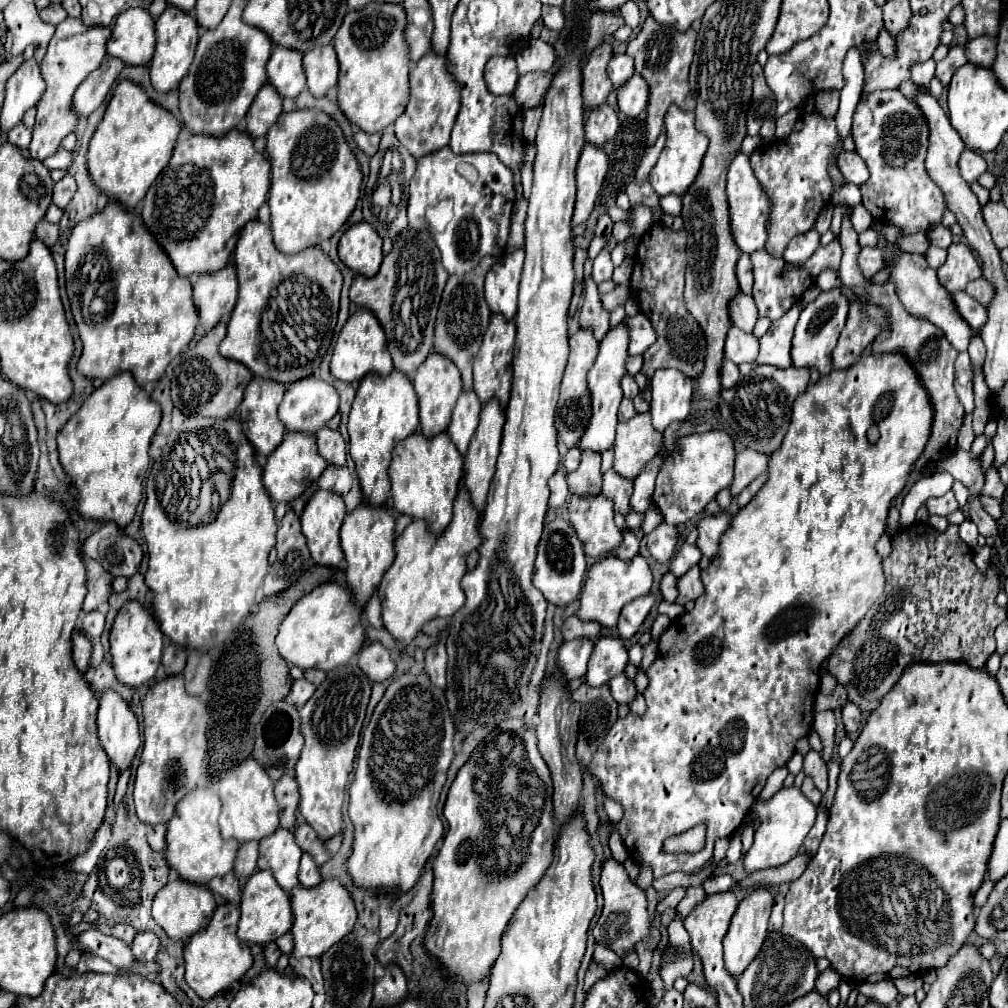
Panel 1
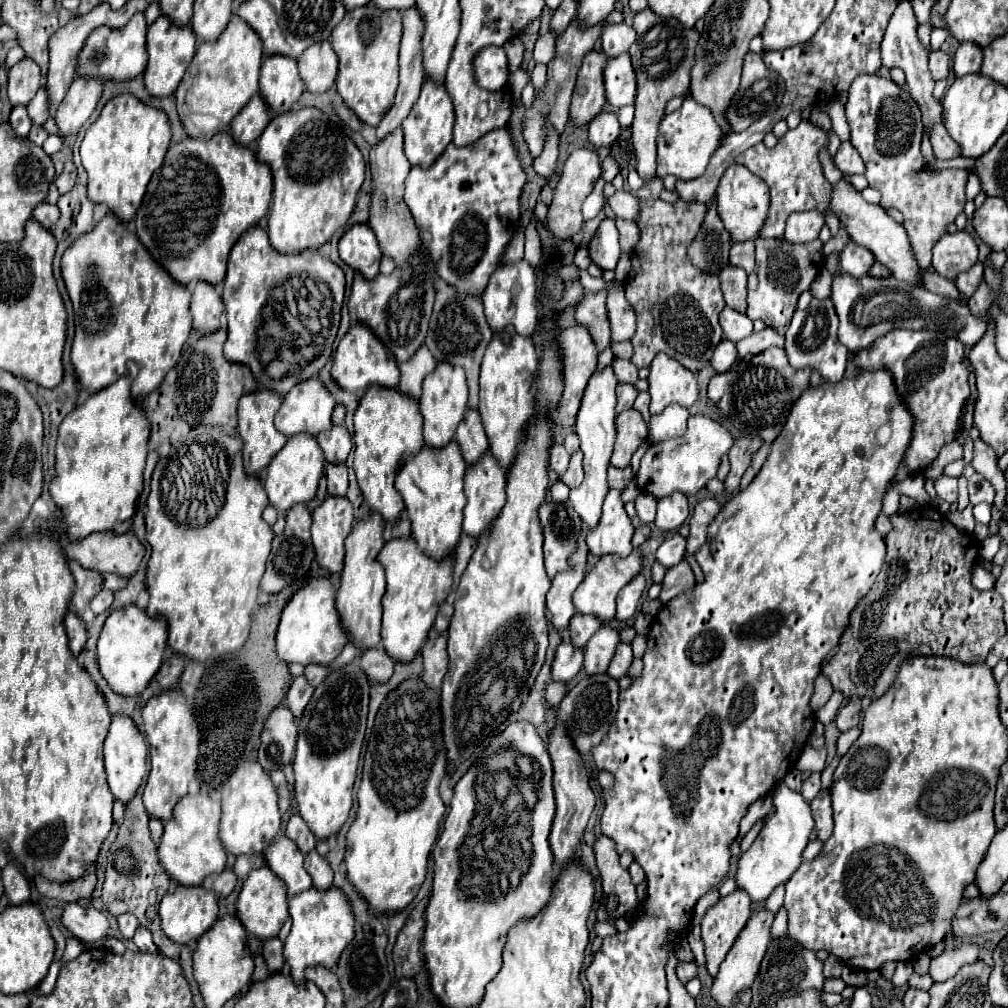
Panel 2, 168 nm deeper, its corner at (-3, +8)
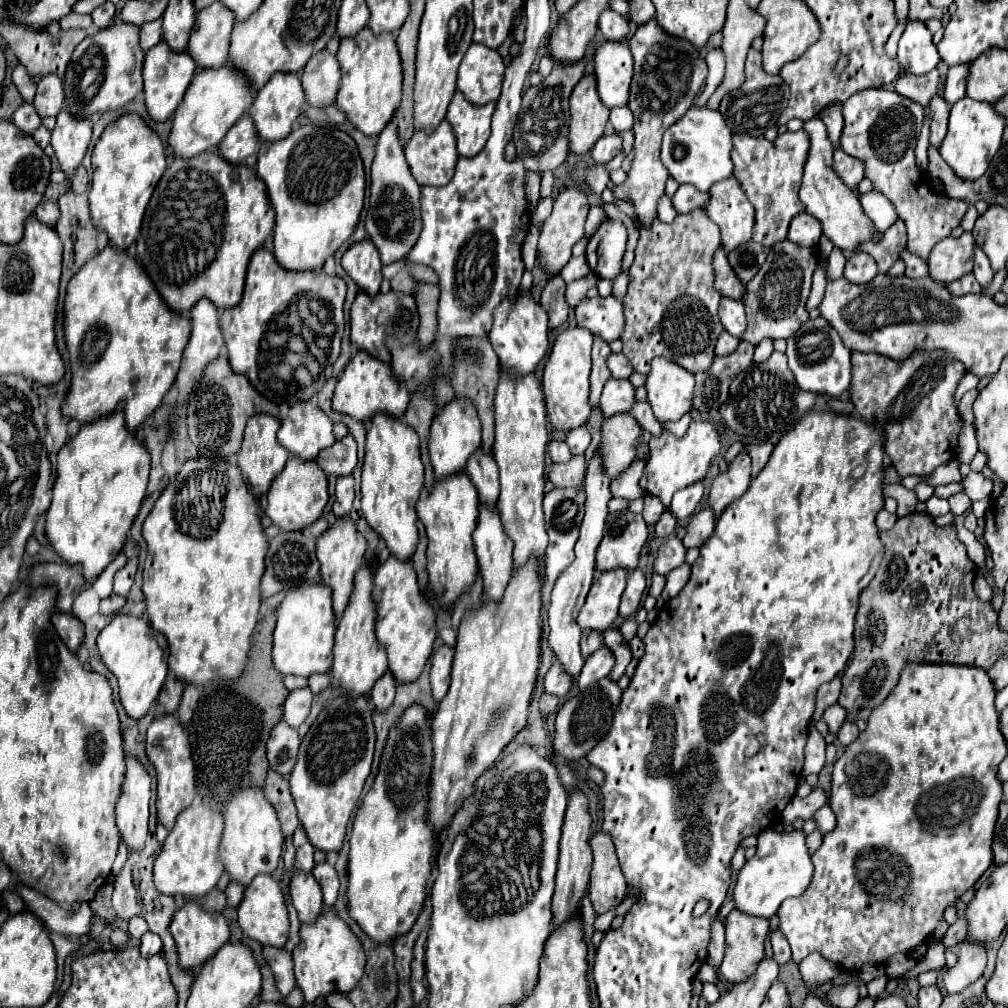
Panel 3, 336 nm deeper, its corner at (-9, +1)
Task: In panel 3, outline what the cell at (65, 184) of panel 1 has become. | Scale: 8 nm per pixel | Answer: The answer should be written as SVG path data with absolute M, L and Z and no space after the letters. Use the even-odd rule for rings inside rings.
M81 166L81 168L77 168L77 172L73 174L71 190L73 190L75 194L81 194L81 192L87 188L87 182L89 182L89 178L87 178L87 170Z

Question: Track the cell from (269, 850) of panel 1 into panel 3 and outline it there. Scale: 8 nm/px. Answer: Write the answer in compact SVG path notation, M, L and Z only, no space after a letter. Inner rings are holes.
M293 872L291 876L291 898L301 922L313 922L323 908L321 886L307 872Z

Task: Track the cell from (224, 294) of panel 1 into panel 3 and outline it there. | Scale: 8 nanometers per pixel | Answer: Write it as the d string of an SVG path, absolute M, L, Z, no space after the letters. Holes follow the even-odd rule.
M199 300L191 308L191 338L183 352L183 364L177 376L179 404L187 402L193 382L203 374L205 366L223 352L223 332L219 328L219 308L211 300Z

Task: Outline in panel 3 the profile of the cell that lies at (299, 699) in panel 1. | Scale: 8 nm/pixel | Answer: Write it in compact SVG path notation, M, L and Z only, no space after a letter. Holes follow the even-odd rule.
M299 688L299 690L293 690L289 692L285 704L283 704L283 720L297 728L305 722L305 718L309 716L309 710L311 710L311 690L309 688Z

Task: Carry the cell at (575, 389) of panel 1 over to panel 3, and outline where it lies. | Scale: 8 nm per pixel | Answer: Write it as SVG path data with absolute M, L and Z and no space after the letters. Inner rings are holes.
M569 328L563 330L545 362L543 368L543 394L549 422L555 430L569 432L587 422L591 406L589 406L589 372L591 372L591 346L593 334L587 328Z

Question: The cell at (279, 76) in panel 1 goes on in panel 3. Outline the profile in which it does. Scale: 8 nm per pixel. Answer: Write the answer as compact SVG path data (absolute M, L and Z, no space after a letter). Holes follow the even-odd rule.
M277 72L265 88L261 88L255 96L255 102L251 106L251 118L255 122L257 134L263 140L279 140L287 136L293 130L293 122L299 118L305 104L305 92L301 88L299 76L285 76L285 72Z

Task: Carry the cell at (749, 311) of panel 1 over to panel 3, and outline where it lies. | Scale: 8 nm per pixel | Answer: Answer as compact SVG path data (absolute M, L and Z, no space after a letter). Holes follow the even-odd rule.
M719 248L713 258L713 268L715 268L715 290L721 296L733 298L733 300L743 300L745 296L745 286L741 280L737 280L737 274L727 262L727 254Z

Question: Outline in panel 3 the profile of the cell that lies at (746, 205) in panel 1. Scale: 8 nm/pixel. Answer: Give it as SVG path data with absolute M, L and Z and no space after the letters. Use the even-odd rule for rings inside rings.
M737 178L715 182L709 188L711 200L705 206L709 218L721 230L721 248L731 252L747 244L753 236L753 206L749 204Z

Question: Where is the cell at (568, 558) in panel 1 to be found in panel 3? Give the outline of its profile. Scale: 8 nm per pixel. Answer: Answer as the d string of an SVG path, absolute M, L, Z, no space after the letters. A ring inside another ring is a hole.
M583 486L579 488L553 488L549 494L545 494L543 500L543 510L545 510L545 526L547 526L547 534L549 534L549 546L545 552L545 592L553 588L555 580L561 576L561 572L565 568L569 568L569 564L573 562L573 546L579 538L579 526L583 520Z

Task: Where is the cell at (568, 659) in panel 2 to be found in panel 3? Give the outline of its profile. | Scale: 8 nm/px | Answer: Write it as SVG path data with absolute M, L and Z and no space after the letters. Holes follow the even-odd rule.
M557 662L545 674L545 692L553 696L567 696L573 686L573 676L569 676Z

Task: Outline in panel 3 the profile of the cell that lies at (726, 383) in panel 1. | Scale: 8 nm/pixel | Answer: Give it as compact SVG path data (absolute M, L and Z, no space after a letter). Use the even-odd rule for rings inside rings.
M723 332L723 334L719 336L719 340L717 340L715 354L717 354L717 356L727 356L729 352L733 352L733 350L737 348L737 344L739 344L739 340L737 340L737 338L733 338L731 334Z

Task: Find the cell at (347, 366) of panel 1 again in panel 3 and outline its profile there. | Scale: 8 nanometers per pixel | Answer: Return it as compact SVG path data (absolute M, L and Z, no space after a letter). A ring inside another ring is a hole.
M357 350L355 356L345 366L335 392L333 392L333 410L353 416L355 420L369 420L377 412L385 412L391 416L401 416L409 404L409 390L405 380L397 378L389 364L375 360L367 352Z

